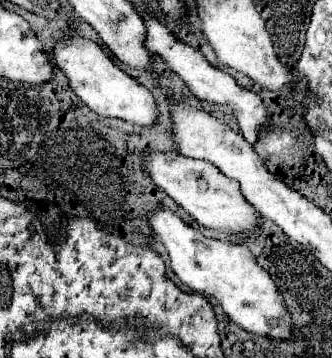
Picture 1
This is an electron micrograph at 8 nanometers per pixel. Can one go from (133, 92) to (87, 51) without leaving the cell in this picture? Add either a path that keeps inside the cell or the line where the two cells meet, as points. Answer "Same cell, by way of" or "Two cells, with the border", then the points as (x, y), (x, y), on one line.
Same cell, by way of (103, 81)

